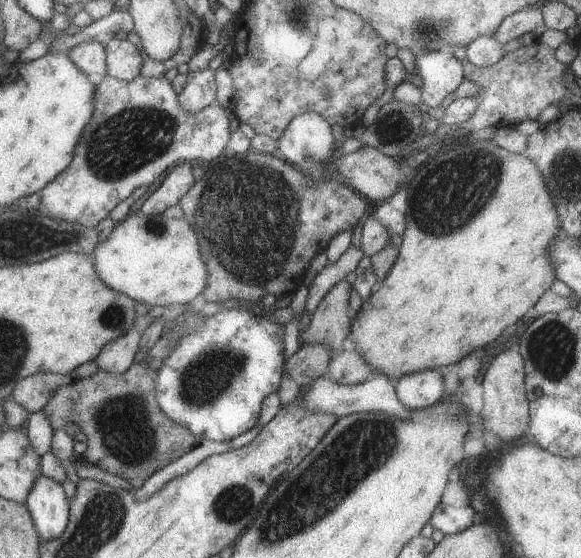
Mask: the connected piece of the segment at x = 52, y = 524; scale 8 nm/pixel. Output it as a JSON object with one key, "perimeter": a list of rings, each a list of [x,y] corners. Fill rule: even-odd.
{"perimeter":[[[40,473],[35,478],[24,505],[43,542],[57,538],[65,530],[70,502],[61,488],[61,483],[53,478],[47,478]]]}

